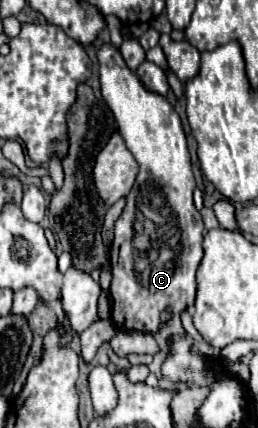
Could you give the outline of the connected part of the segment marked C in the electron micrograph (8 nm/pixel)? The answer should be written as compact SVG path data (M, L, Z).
M112 44L98 50L98 62L102 98L114 112L118 130L140 164L138 178L126 196L126 208L114 226L114 242L110 246L112 320L122 330L156 334L168 324L160 320L164 310L176 316L196 300L196 270L204 256L204 222L192 202L196 184L190 154L176 110L166 98L142 86Z

